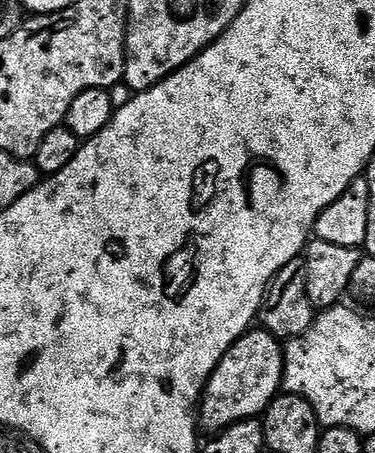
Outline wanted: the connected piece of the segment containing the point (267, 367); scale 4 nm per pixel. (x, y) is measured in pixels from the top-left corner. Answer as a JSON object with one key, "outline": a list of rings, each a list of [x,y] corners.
{"outline":[[[264,330],[246,332],[229,347],[205,384],[199,405],[200,431],[216,434],[240,420],[260,417],[282,391],[284,375],[285,354],[279,341]]]}

